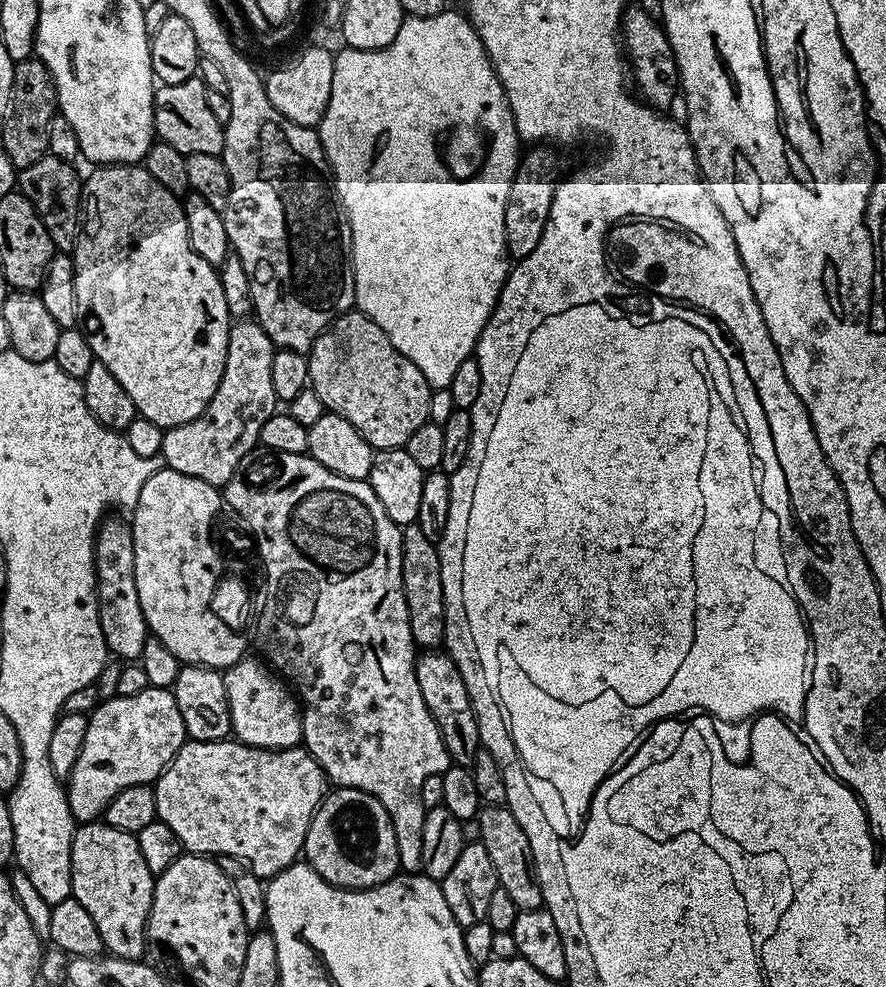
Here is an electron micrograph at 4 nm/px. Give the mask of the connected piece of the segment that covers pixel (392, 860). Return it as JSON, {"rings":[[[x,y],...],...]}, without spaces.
{"rings":[[[336,788],[325,795],[304,835],[302,856],[323,880],[339,888],[377,888],[401,871],[390,814],[376,796],[357,788]]]}

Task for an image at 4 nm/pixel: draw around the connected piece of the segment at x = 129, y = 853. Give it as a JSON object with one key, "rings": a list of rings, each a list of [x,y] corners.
{"rings":[[[84,822],[72,839],[70,850],[72,871],[71,899],[86,906],[98,934],[102,934],[105,949],[118,960],[143,961],[148,946],[148,915],[152,905],[152,891],[156,885],[150,866],[138,850],[138,842],[131,832],[114,830],[103,822]]]}

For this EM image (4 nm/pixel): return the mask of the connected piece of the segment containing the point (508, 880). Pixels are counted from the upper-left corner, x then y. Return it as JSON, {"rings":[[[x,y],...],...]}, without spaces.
{"rings":[[[489,804],[481,807],[478,819],[482,826],[480,843],[490,854],[490,862],[494,862],[499,888],[510,894],[510,899],[519,911],[544,907],[542,890],[536,877],[536,863],[530,850],[530,838],[526,838],[526,830],[518,826],[518,818],[514,818],[514,814],[505,805]]]}

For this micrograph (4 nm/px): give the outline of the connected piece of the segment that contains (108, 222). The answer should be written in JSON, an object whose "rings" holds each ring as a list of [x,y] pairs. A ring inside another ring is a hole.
{"rings":[[[110,164],[93,167],[91,171],[92,173],[86,176],[82,184],[82,227],[80,235],[76,238],[76,250],[71,253],[72,261],[76,264],[79,323],[82,325],[84,335],[88,337],[93,357],[101,360],[106,370],[110,370],[110,374],[114,374],[114,378],[122,382],[122,390],[130,394],[137,413],[165,430],[182,426],[198,418],[198,414],[206,410],[210,398],[214,398],[214,390],[218,390],[218,382],[222,378],[222,370],[226,362],[230,317],[226,306],[226,294],[222,294],[220,273],[214,265],[206,262],[206,258],[194,254],[190,246],[190,238],[186,234],[186,218],[181,201],[172,196],[170,190],[154,182],[154,178],[144,167],[135,164]]]}

